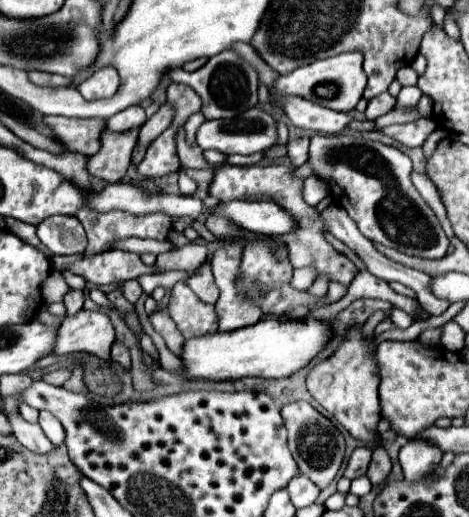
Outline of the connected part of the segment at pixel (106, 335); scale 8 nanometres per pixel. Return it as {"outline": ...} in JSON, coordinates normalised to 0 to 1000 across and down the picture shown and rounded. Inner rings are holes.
{"outline":[[[171,600],[158,611],[141,611],[117,660],[113,687],[149,681],[188,681],[217,696],[235,692],[235,669],[243,662],[243,631],[217,603]]]}

